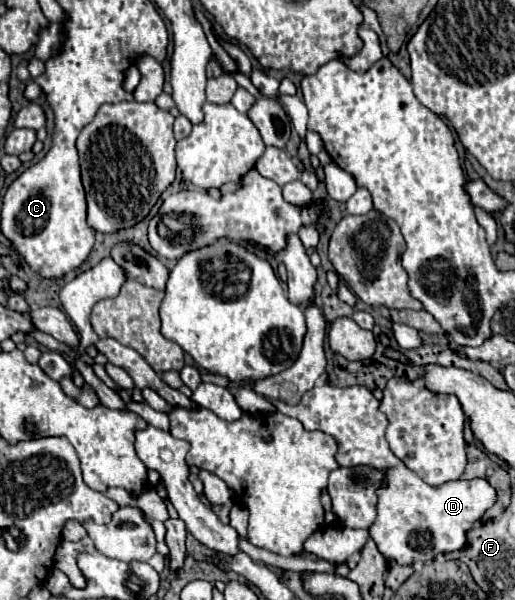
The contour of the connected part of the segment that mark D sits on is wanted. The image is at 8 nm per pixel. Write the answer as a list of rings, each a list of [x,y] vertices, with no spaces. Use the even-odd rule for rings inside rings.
[[[317,385],[311,391],[307,391],[297,405],[287,405],[281,401],[273,401],[277,411],[295,417],[303,423],[309,431],[323,431],[331,437],[335,437],[339,449],[337,449],[337,463],[341,467],[355,467],[355,465],[367,465],[383,473],[383,487],[377,489],[377,519],[369,527],[371,539],[377,543],[377,549],[385,559],[393,559],[399,565],[415,565],[433,561],[441,553],[451,553],[467,543],[467,527],[473,525],[477,519],[483,517],[487,509],[491,509],[497,503],[497,491],[491,487],[487,479],[455,479],[449,483],[443,483],[441,487],[429,487],[417,473],[409,471],[401,459],[393,455],[385,441],[385,429],[387,429],[387,417],[379,411],[379,401],[373,397],[373,393],[367,387],[353,385],[353,387],[335,387],[335,385]]]

